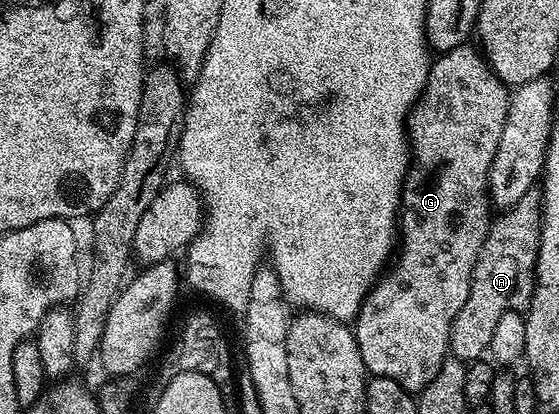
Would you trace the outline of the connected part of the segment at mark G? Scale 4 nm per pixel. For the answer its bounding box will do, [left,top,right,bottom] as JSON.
[353,43,509,394]

